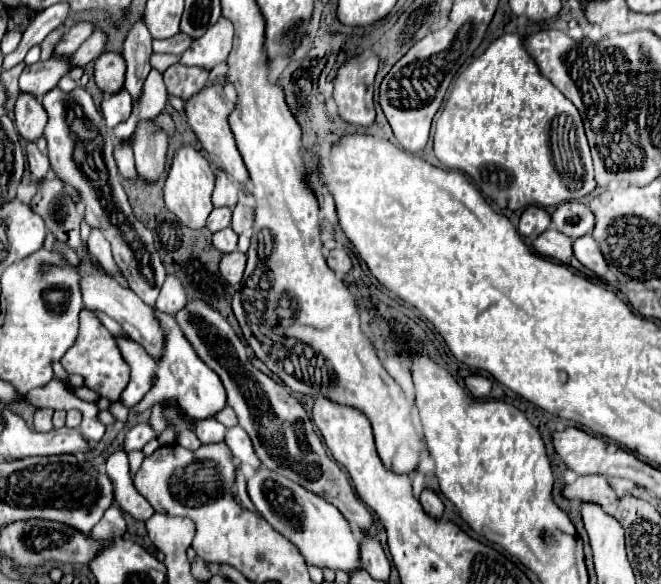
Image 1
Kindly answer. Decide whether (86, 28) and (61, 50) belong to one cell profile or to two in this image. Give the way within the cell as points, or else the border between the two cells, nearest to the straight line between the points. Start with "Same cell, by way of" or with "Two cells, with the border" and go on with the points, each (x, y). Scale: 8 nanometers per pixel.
Same cell, by way of (74, 40)

